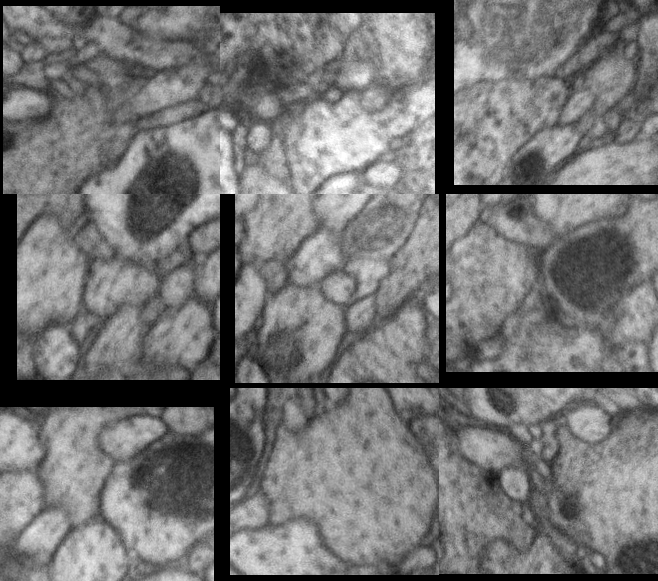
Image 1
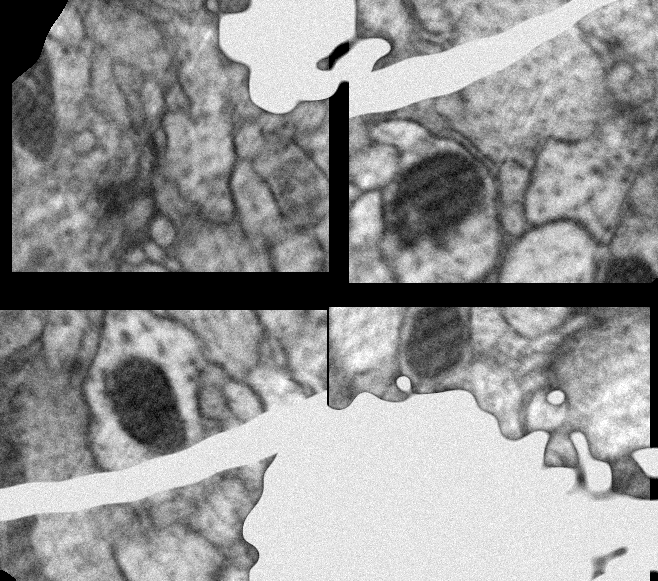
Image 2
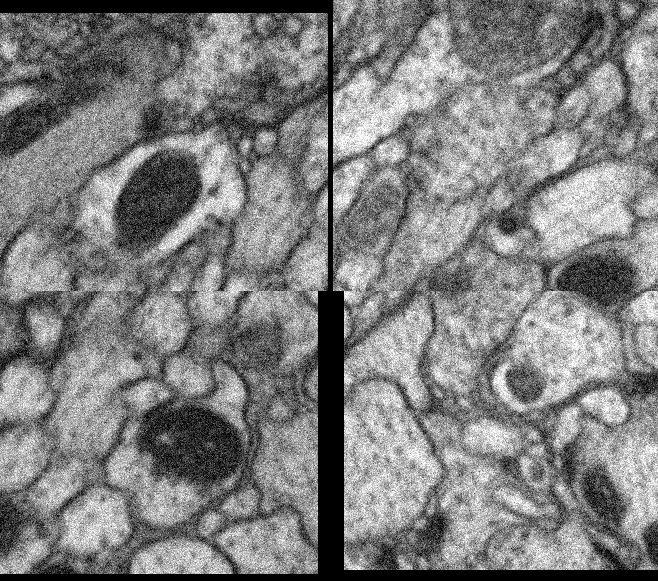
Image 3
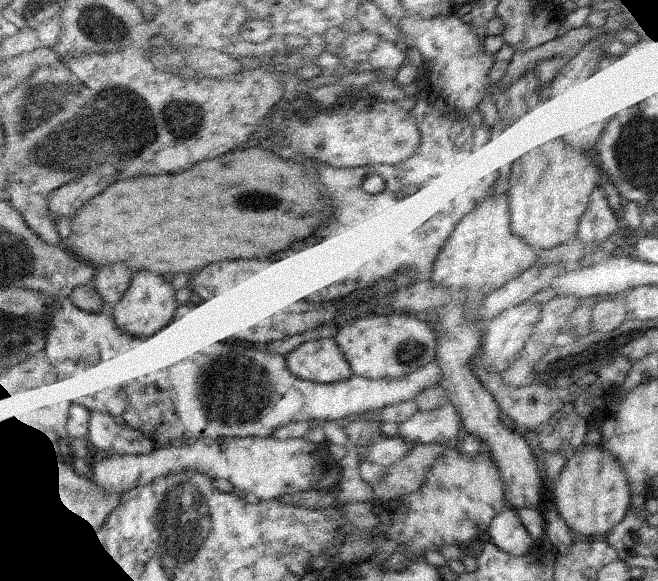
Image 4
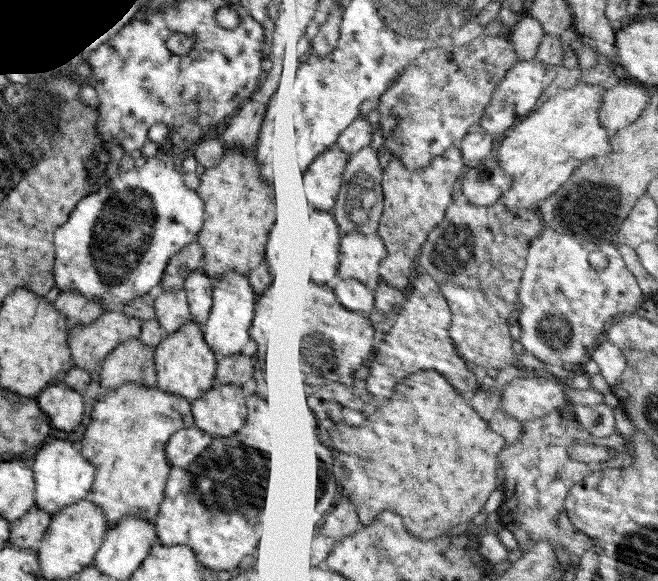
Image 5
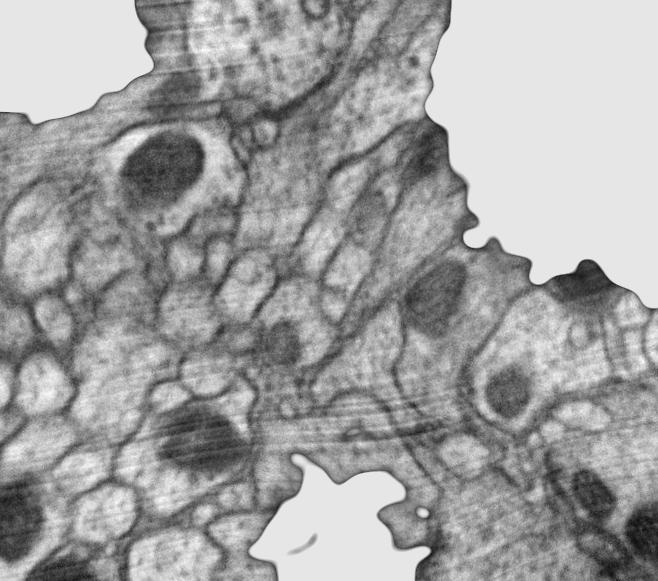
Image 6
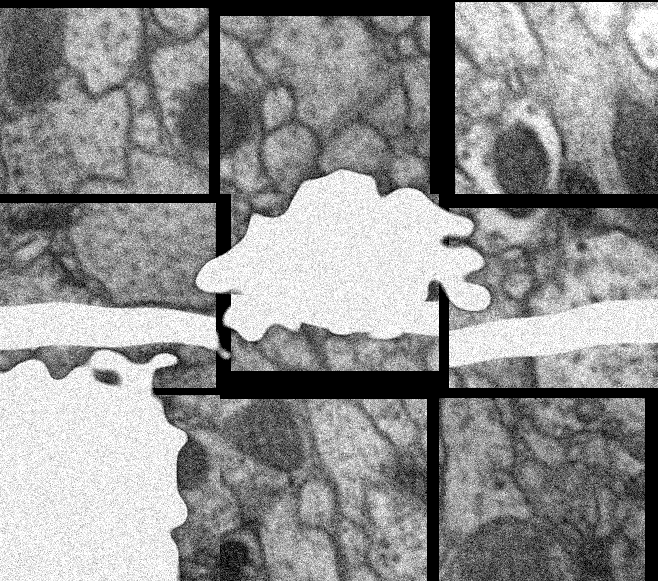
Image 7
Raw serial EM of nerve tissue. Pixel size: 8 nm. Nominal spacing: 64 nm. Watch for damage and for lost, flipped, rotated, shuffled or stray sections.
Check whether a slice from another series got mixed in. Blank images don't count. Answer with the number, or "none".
4

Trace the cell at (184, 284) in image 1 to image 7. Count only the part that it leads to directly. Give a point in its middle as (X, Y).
(407, 174)

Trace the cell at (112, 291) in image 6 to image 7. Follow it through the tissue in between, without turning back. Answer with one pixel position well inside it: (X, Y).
(390, 115)

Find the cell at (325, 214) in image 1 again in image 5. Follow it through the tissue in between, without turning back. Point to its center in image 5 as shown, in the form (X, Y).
(320, 188)

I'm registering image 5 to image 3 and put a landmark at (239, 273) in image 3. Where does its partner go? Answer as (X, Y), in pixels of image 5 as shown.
(222, 289)

